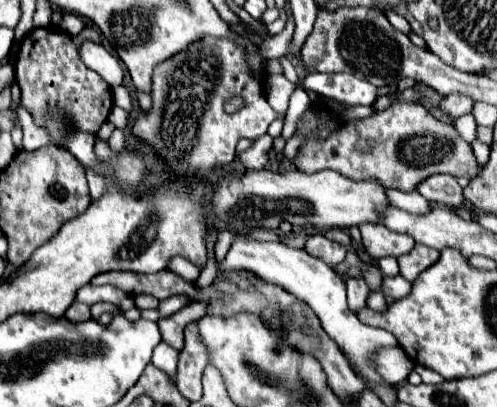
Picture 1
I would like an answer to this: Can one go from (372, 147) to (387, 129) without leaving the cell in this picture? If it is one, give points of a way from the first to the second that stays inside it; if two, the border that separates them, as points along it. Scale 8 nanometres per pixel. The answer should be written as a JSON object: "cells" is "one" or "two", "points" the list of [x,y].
{"cells":"one","points":[[379,140]]}

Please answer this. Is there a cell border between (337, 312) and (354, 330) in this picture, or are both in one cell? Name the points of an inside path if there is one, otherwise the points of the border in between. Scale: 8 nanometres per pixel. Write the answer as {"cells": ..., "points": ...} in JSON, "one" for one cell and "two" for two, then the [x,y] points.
{"cells":"one","points":[[343,323]]}

